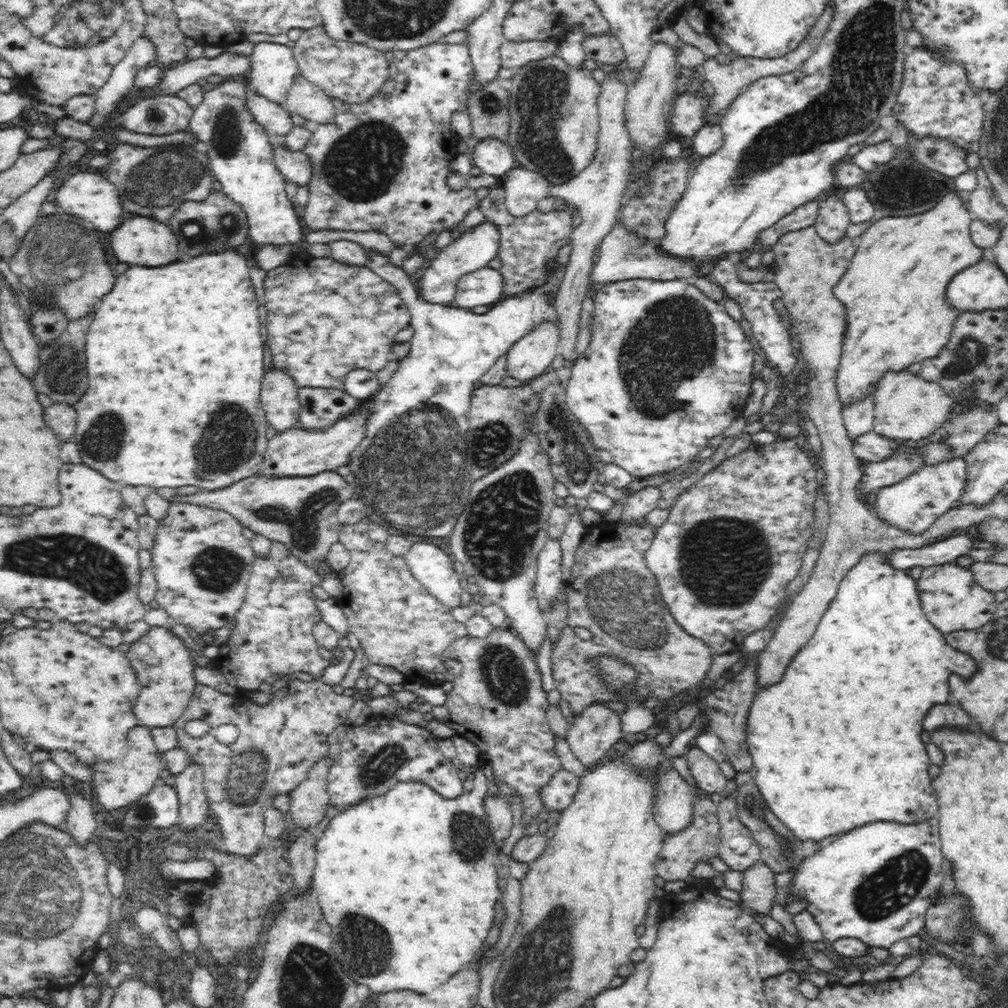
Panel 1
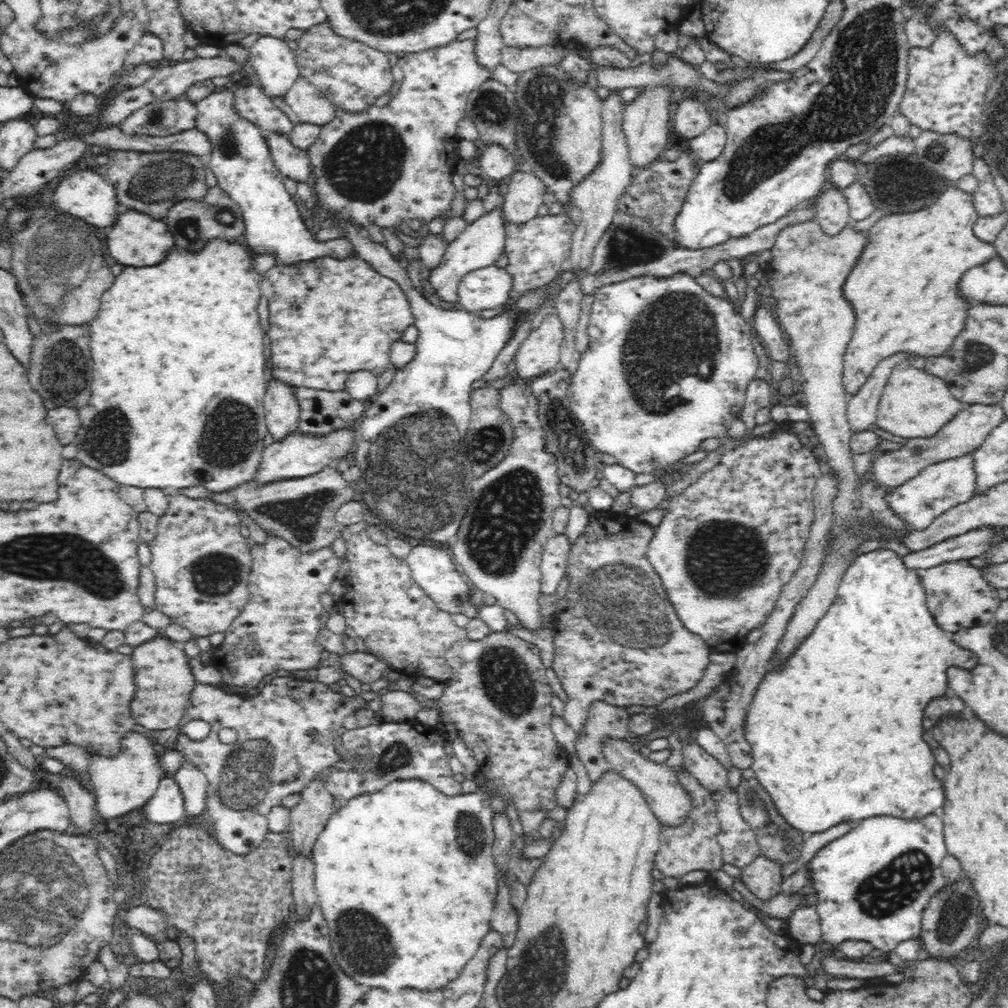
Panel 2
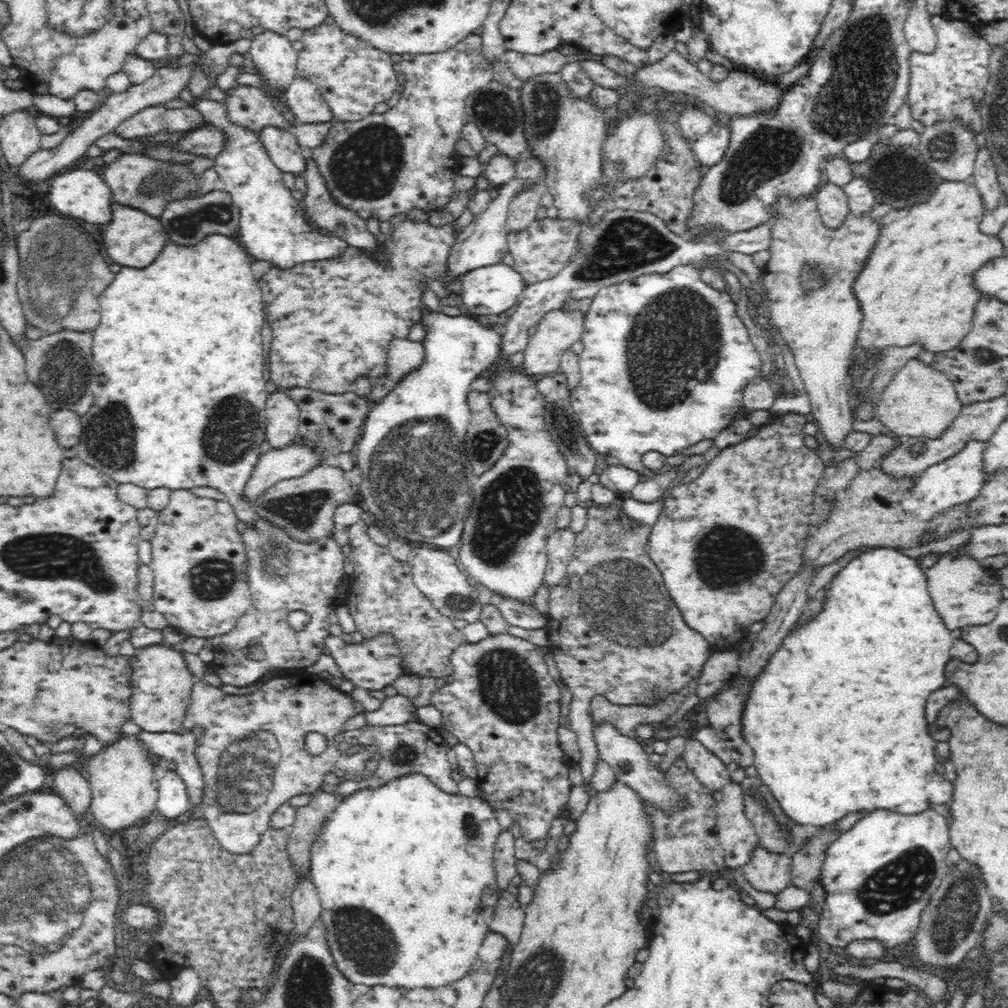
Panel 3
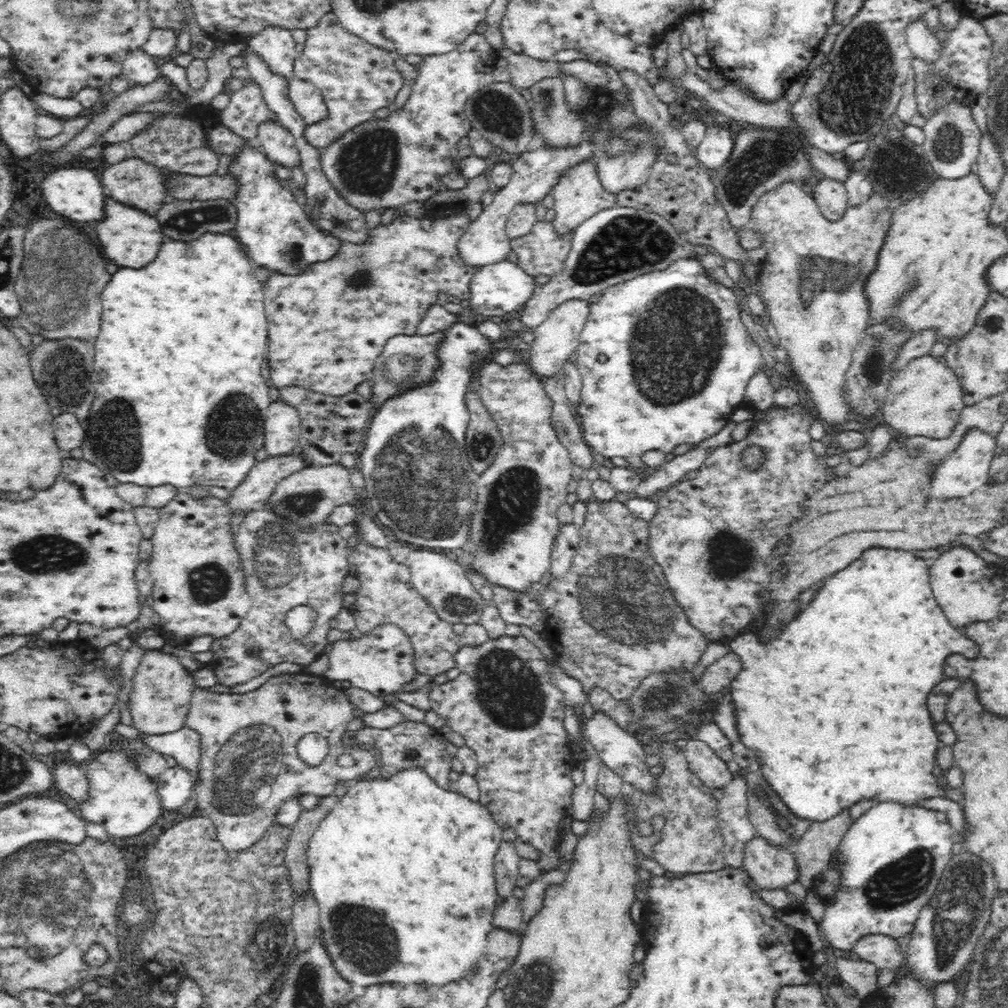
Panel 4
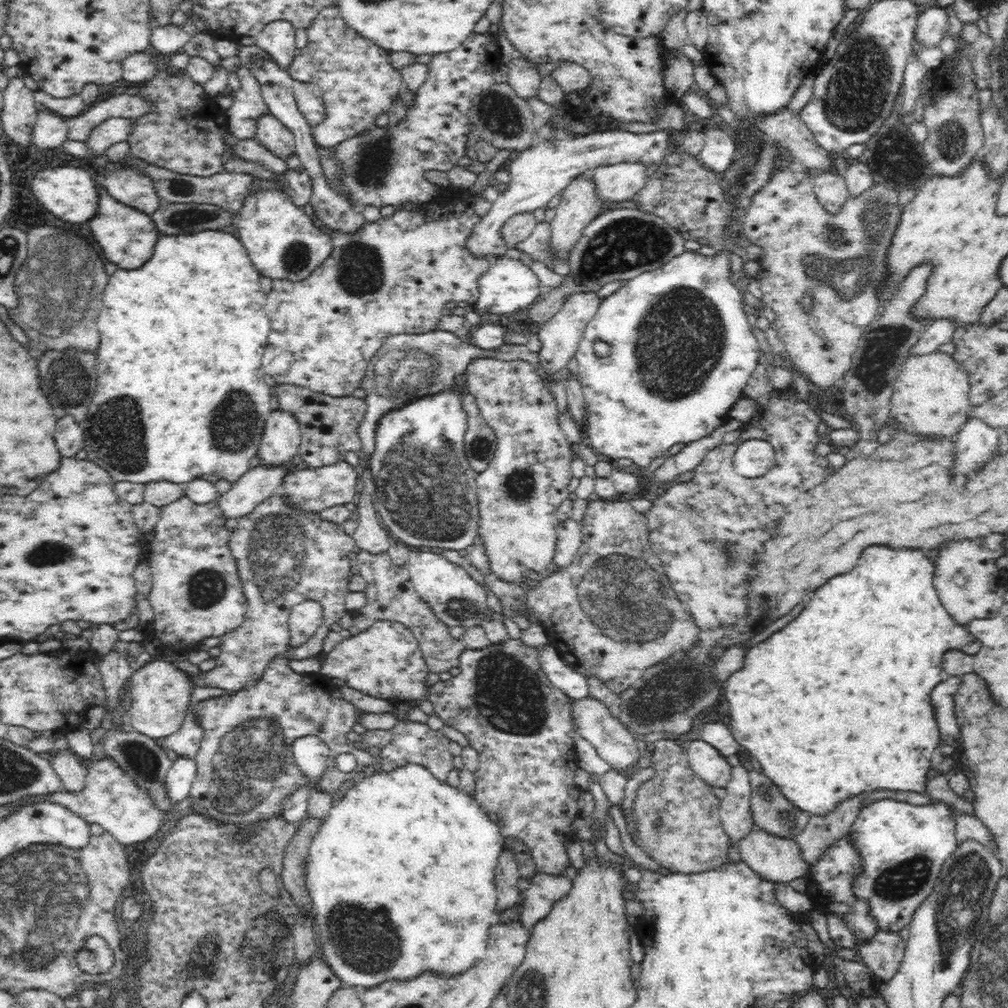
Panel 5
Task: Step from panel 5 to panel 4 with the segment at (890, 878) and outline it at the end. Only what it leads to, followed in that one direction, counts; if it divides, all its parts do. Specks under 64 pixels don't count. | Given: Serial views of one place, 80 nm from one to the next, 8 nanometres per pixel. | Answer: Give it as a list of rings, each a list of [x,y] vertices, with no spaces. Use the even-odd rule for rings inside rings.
[[[897,802],[875,803],[853,821],[830,859],[831,864],[841,864],[841,887],[834,892],[834,898],[824,903],[825,912],[819,930],[826,943],[835,949],[850,951],[858,940],[870,934],[883,934],[894,939],[911,934],[920,909],[934,896],[944,867],[953,856],[954,831],[941,811],[917,805],[902,806]]]

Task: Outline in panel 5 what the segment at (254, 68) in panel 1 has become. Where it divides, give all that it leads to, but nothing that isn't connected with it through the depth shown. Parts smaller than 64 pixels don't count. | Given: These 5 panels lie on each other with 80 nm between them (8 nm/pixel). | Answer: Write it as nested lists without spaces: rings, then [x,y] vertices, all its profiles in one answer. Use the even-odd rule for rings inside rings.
[[[276,20],[261,30],[254,38],[254,43],[263,48],[280,68],[288,71],[288,66],[295,57],[295,34],[296,28],[287,20]]]

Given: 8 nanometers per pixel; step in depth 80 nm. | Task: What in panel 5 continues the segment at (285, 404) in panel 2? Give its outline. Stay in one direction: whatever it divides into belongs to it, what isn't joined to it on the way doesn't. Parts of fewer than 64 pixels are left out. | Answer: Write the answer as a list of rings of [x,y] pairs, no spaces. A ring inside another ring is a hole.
[[[280,408],[270,411],[268,416],[257,452],[262,460],[261,464],[276,466],[286,465],[286,467],[290,467],[294,464],[297,467],[298,463],[296,458],[298,454],[298,444],[300,444],[301,441],[301,428],[296,417]]]

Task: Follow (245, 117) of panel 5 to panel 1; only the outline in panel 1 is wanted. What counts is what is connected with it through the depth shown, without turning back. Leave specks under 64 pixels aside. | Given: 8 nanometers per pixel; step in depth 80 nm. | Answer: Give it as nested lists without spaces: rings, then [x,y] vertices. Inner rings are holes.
[[[251,88],[246,94],[246,109],[272,139],[281,139],[294,128],[290,112],[284,106],[260,96]]]

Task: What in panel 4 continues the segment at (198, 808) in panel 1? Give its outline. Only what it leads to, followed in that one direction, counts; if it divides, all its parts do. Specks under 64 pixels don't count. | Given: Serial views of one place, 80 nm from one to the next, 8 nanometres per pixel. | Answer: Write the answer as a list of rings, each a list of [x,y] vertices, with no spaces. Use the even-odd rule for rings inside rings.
[[[121,723],[115,726],[114,732],[121,734],[124,739],[144,741],[146,746],[162,754],[162,756],[174,758],[178,766],[192,773],[195,784],[198,782],[198,762],[200,762],[201,756],[200,736],[198,732],[188,727],[183,727],[177,732],[166,733],[162,736],[152,736]]]

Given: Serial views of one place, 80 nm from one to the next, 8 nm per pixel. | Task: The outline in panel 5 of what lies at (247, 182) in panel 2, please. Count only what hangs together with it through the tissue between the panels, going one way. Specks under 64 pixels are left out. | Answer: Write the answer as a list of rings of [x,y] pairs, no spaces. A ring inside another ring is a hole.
[[[250,187],[234,224],[238,239],[256,271],[272,280],[303,281],[333,252],[333,241],[328,232],[321,229],[302,207],[294,204],[292,197],[280,189]]]

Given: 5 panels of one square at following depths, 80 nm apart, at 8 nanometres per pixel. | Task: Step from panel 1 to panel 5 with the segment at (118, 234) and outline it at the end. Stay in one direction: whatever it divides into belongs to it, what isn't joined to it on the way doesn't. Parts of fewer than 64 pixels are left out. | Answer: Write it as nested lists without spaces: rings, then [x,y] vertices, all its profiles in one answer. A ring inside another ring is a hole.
[[[99,183],[96,189],[100,192],[98,194],[100,208],[98,208],[98,216],[94,216],[94,220],[90,222],[90,228],[94,232],[94,238],[98,240],[99,247],[102,248],[102,255],[106,256],[106,260],[110,260],[108,264],[114,262],[118,264],[118,268],[140,268],[152,258],[154,246],[160,236],[158,230],[154,228],[151,215],[118,202]],[[114,234],[124,234],[124,236],[114,236]]]

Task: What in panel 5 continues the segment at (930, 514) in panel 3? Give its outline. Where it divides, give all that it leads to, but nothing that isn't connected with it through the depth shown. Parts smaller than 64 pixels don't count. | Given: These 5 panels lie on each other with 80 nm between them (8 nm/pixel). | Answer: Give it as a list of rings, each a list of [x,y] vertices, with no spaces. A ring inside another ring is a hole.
[[[981,418],[968,419],[960,429],[960,432],[956,434],[956,446],[954,446],[954,470],[952,474],[954,476],[966,476],[970,480],[970,474],[978,472],[986,460],[990,460],[990,456],[994,454],[996,446],[998,446],[999,433],[996,428],[988,426]]]

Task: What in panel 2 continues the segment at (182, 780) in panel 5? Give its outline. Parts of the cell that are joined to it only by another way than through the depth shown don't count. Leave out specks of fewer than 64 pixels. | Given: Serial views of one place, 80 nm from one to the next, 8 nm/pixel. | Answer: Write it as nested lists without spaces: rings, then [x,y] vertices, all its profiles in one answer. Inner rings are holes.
[[[165,775],[157,792],[138,810],[150,822],[170,824],[185,816],[185,806],[180,786],[171,775]]]

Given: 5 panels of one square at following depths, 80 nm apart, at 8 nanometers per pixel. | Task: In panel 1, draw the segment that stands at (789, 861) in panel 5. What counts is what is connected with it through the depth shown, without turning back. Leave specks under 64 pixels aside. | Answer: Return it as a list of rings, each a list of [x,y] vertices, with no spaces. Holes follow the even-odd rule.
[[[758,861],[742,874],[742,890],[739,892],[741,906],[750,908],[758,914],[764,914],[764,916],[770,915],[777,888],[773,870],[768,868],[762,861]]]

